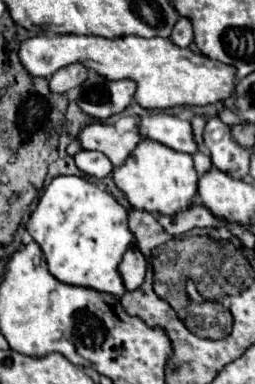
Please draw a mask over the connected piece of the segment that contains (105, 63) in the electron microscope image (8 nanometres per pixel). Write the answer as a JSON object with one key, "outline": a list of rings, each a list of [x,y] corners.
{"outline":[[[40,34],[28,38],[20,44],[18,50],[20,62],[30,76],[48,78],[56,70],[82,64],[88,70],[94,70],[102,78],[124,80],[130,78],[136,82],[136,102],[148,110],[164,110],[172,106],[206,106],[220,100],[226,100],[234,92],[234,66],[220,64],[202,54],[194,54],[188,48],[178,48],[168,38],[142,38],[142,36],[124,36],[124,38],[102,38],[102,36],[56,36]]]}

